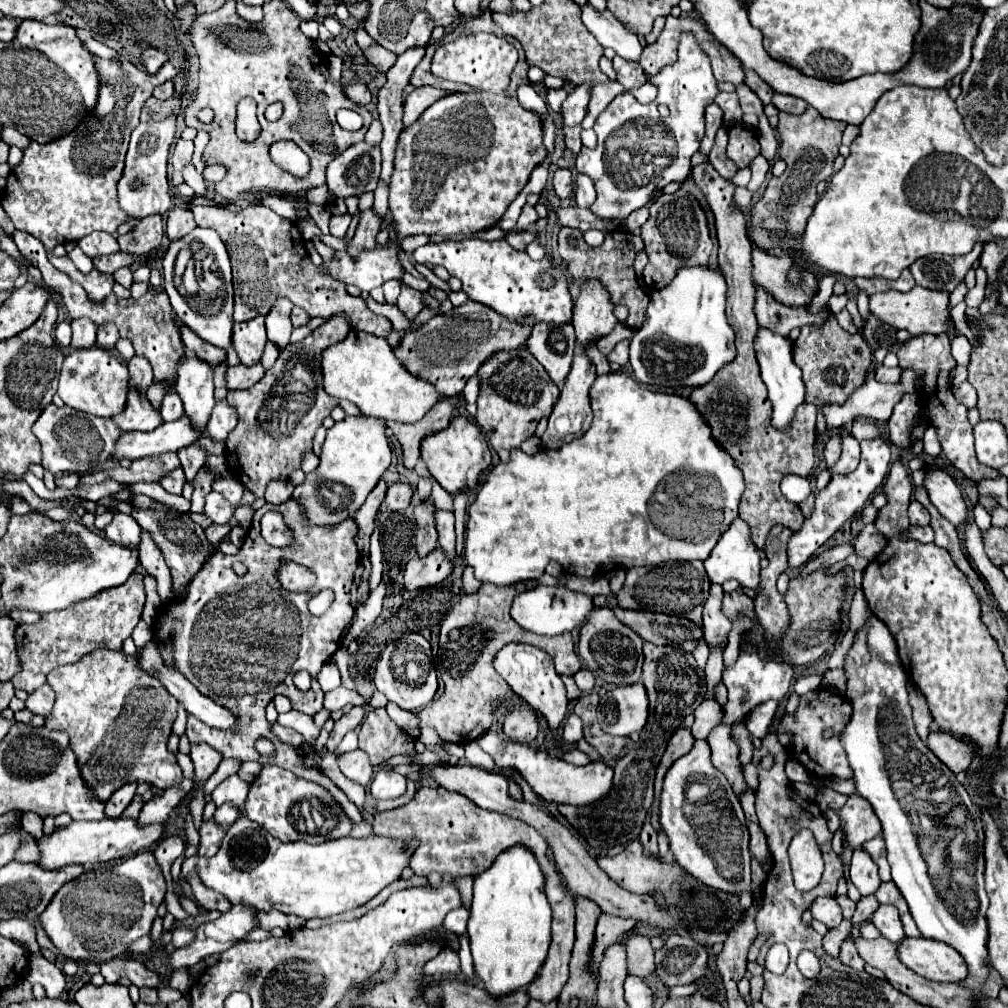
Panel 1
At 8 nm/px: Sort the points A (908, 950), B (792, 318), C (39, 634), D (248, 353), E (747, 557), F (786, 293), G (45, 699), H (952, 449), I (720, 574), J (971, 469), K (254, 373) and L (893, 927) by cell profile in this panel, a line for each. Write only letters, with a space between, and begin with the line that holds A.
A
B
C
D
E I
F
G
H J
K
L

